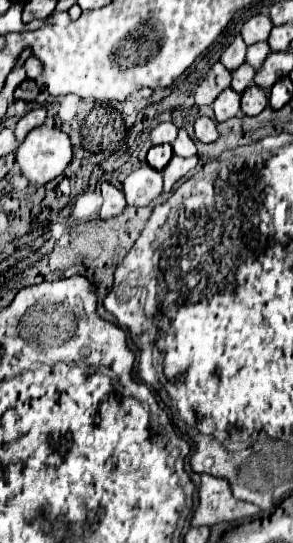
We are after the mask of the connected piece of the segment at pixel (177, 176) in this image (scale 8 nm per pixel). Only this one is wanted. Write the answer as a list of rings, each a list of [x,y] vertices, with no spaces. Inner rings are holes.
[[[174,155],[172,161],[162,169],[162,175],[164,175],[164,191],[170,193],[172,187],[174,187],[174,183],[180,181],[184,175],[188,175],[196,165],[198,165],[198,155],[188,157],[188,159],[182,159],[182,157]]]

